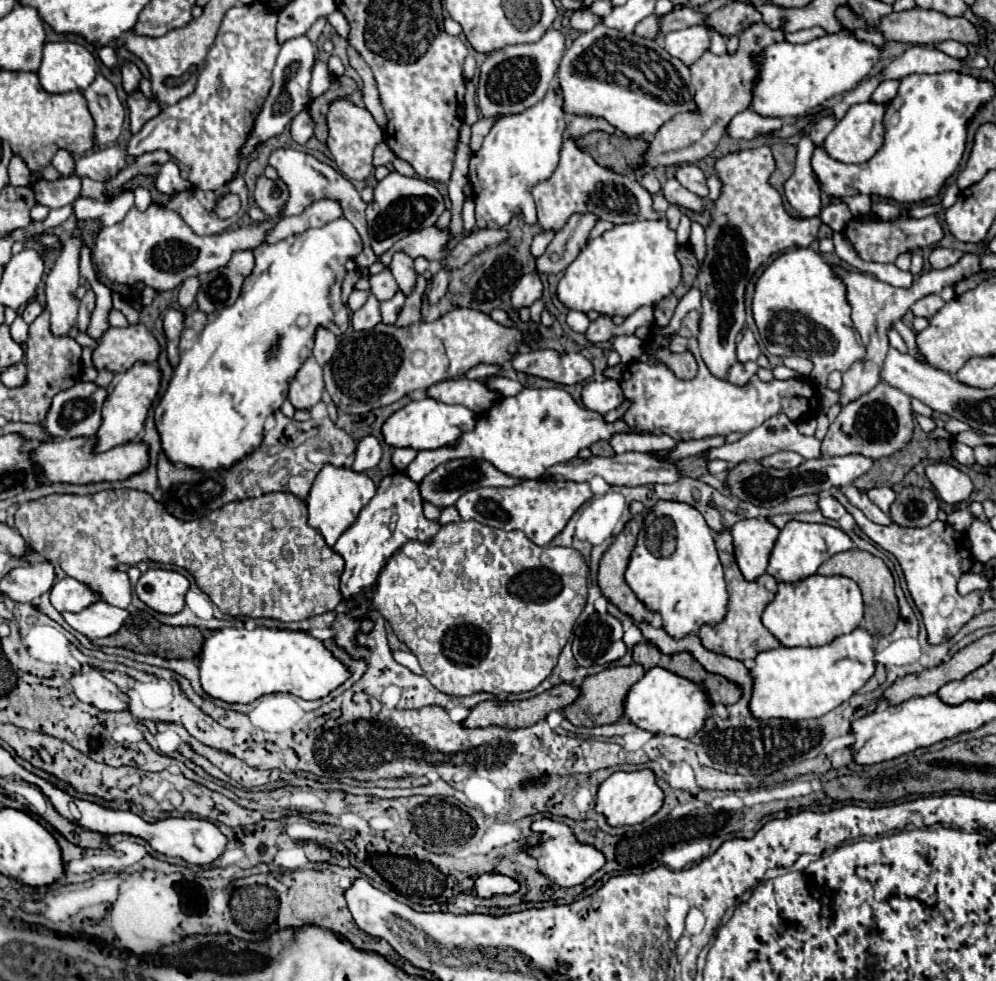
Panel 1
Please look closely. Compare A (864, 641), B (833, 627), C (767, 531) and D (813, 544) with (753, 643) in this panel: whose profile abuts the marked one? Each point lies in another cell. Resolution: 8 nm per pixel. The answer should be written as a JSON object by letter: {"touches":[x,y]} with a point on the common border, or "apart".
{"A":{"touches":[766,650]},"B":{"touches":[764,624]},"C":{"touches":[738,564]},"D":{"touches":[772,576]}}

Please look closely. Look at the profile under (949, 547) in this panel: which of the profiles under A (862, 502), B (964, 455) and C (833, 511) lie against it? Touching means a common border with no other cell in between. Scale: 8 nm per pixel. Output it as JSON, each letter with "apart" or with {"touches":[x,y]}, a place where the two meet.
{"A":{"touches":[862,510]},"B":"apart","C":{"touches":[840,501]}}

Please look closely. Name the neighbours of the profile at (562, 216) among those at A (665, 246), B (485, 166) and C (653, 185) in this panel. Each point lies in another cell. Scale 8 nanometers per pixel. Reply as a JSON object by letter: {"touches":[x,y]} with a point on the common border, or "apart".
{"A":{"touches":[636,220]},"B":{"touches":[552,172]},"C":{"touches":[644,187]}}

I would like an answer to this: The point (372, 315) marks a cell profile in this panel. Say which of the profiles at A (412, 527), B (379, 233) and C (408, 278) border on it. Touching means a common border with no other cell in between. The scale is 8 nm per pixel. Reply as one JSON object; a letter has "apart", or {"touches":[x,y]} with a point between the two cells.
{"A":"apart","B":"apart","C":"apart"}

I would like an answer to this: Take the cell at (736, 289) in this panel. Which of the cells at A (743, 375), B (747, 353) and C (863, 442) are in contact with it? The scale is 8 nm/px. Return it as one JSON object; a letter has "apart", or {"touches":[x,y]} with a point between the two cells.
{"A":{"touches":[729,366]},"B":{"touches":[735,352]},"C":"apart"}

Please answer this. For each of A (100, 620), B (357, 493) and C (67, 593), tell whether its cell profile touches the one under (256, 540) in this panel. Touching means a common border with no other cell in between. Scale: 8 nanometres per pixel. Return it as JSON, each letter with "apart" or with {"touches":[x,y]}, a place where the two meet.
{"A":{"touches":[113,605]},"B":{"touches":[314,527]},"C":{"touches":[86,585]}}

